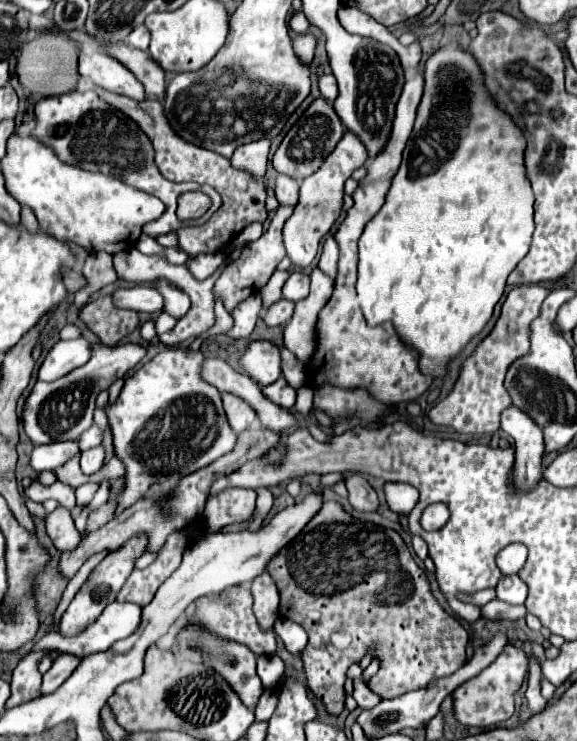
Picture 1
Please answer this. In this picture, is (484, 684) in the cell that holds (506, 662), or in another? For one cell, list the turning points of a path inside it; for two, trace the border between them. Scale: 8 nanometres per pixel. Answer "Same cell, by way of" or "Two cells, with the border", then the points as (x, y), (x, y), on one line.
Same cell, by way of (493, 672)

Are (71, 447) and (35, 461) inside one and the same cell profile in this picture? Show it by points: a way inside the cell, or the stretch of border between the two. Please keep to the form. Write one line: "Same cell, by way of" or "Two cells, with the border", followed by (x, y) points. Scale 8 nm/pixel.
Same cell, by way of (54, 457)

